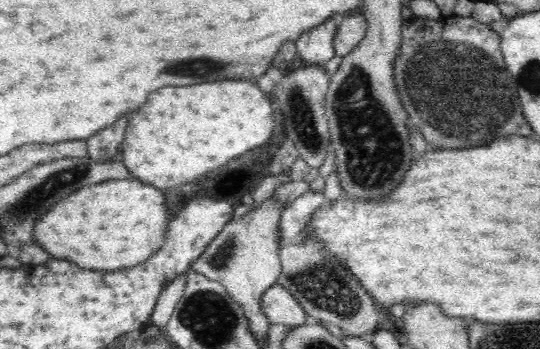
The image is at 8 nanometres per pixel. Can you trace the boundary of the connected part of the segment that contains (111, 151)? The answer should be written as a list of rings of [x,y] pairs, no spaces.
[[[124,115],[112,127],[102,129],[94,137],[87,139],[88,157],[94,162],[114,162],[120,156],[120,145],[123,142],[128,117]]]

